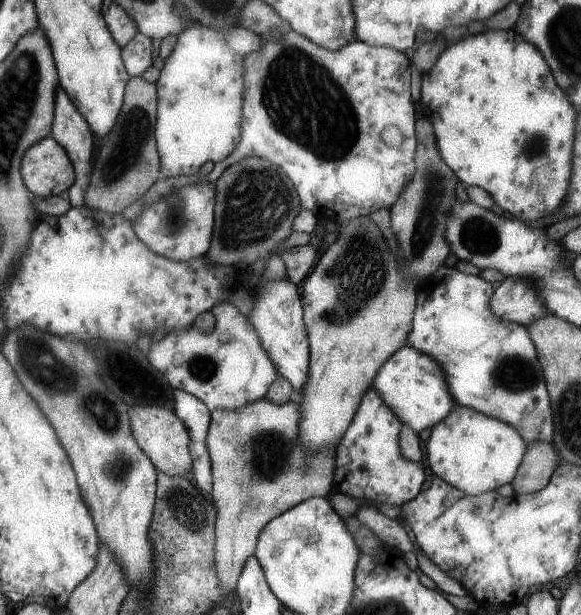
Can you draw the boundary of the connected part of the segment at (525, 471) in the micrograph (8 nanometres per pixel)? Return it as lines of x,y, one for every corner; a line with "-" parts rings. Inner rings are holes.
537,441
537,443
527,444
528,451
512,483
517,494
535,493
543,489
562,461
553,442
539,443

